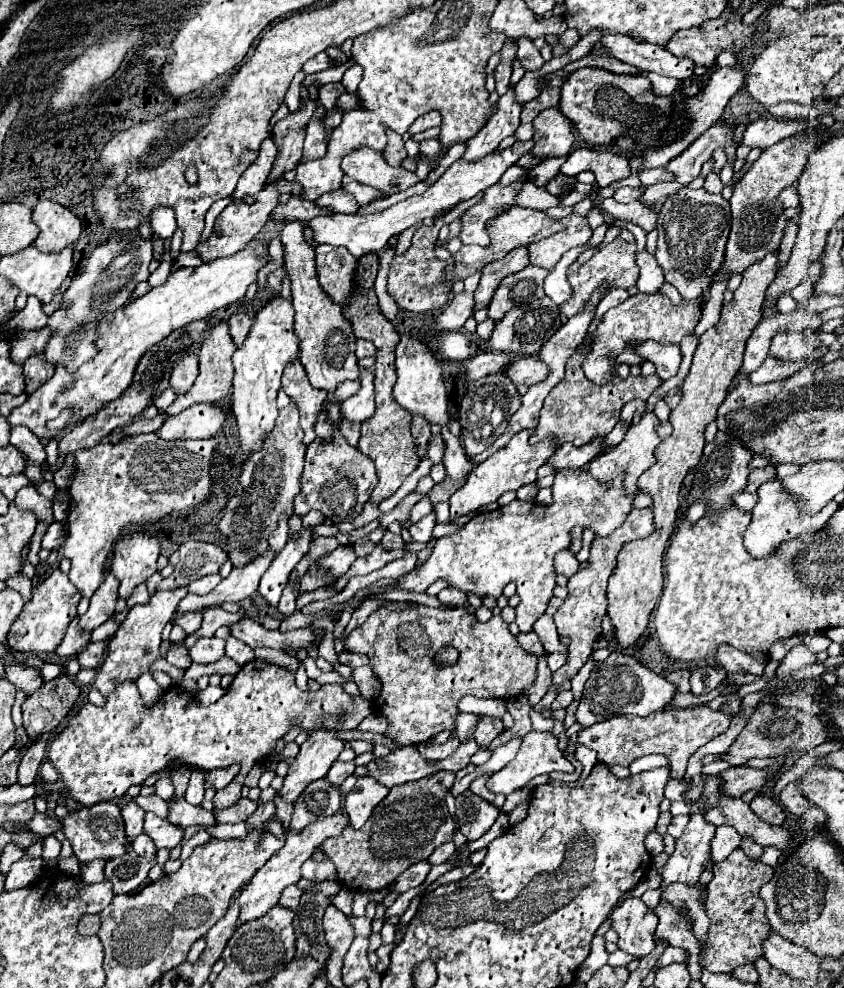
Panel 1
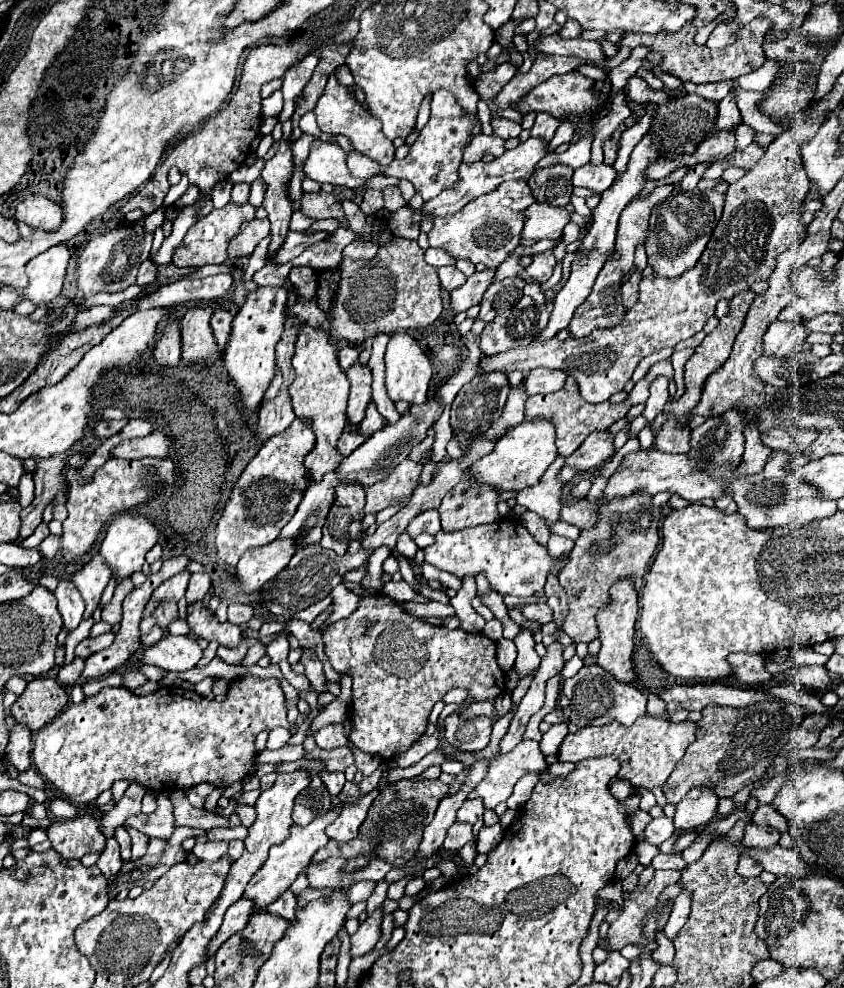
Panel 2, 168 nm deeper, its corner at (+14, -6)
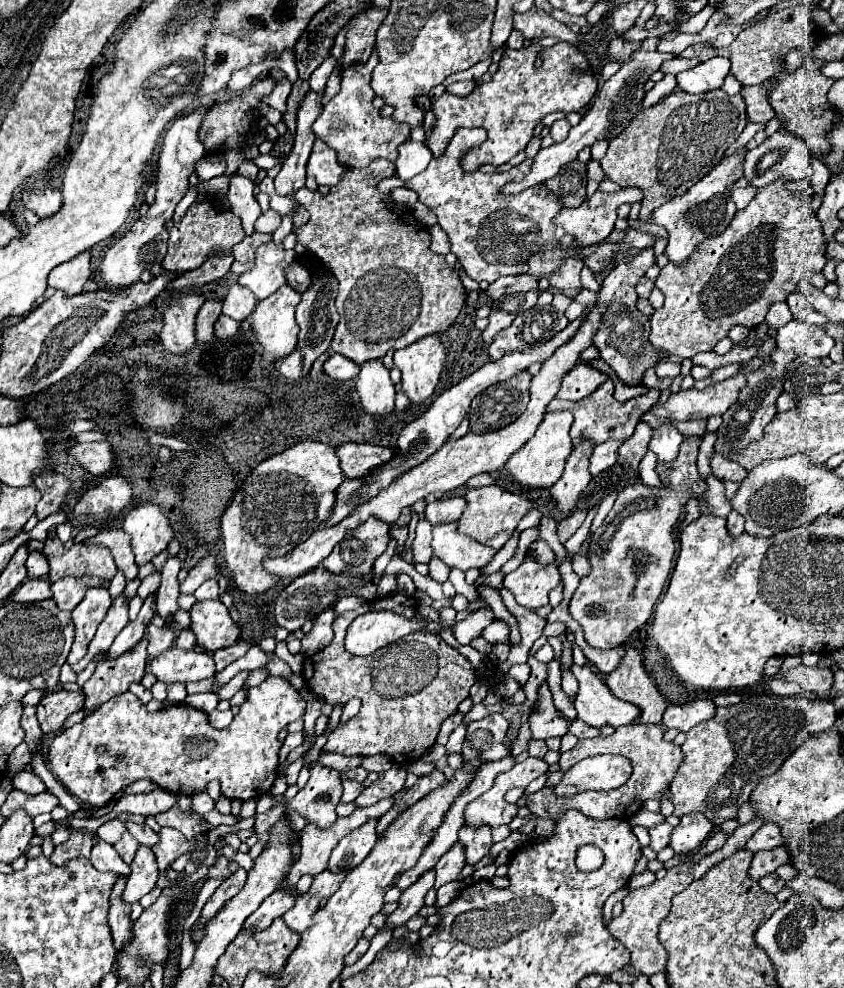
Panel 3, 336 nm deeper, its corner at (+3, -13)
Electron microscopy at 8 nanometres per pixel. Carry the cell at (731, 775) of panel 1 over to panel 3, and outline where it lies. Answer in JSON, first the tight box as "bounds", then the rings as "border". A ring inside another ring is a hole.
{"bounds":[669,813,715,855],"border":[[[689,813],[681,817],[681,823],[677,827],[673,827],[669,847],[675,851],[675,855],[691,853],[705,843],[713,829],[715,829],[713,823],[705,815]]]}

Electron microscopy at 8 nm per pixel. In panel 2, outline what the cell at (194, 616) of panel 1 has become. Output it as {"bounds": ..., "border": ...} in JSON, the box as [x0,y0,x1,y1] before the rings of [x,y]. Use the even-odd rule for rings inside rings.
{"bounds":[152,602,178,632],"border":[[[162,602],[162,604],[154,610],[152,616],[154,616],[156,624],[158,624],[164,632],[168,632],[170,624],[178,618],[178,606],[176,606],[176,602]]]}

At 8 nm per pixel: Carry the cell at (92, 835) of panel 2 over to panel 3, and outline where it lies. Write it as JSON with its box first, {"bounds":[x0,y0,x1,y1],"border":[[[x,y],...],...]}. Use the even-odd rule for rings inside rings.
{"bounds":[49,831,95,865],"border":[[[71,831],[69,841],[63,843],[63,845],[57,845],[55,851],[53,851],[53,855],[49,857],[49,861],[53,865],[65,865],[67,861],[77,859],[79,855],[81,857],[89,857],[93,845],[95,845],[93,835],[83,833],[83,831]]]}

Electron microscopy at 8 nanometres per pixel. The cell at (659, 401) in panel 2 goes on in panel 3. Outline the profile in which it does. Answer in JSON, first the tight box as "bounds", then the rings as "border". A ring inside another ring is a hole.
{"bounds":[649,425,683,465],"border":[[[661,425],[659,429],[655,429],[649,449],[657,455],[657,465],[671,463],[679,453],[681,441],[683,441],[683,435],[673,425]]]}

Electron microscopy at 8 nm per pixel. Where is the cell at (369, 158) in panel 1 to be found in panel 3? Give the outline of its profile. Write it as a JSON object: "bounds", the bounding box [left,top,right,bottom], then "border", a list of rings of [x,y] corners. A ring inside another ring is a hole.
{"bounds":[307,139,345,187],"border":[[[315,139],[313,151],[307,161],[307,175],[313,175],[319,185],[333,187],[339,183],[345,167],[337,161],[337,153],[329,149],[321,139]]]}

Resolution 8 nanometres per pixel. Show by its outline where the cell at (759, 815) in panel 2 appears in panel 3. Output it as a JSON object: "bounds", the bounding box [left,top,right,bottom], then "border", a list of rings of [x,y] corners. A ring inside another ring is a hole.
{"bounds":[745,823,783,855],"border":[[[763,823],[763,825],[755,831],[755,835],[747,841],[745,849],[755,855],[757,851],[775,849],[775,847],[779,847],[779,845],[783,845],[781,829],[777,829],[777,825],[773,825],[773,823]]]}

